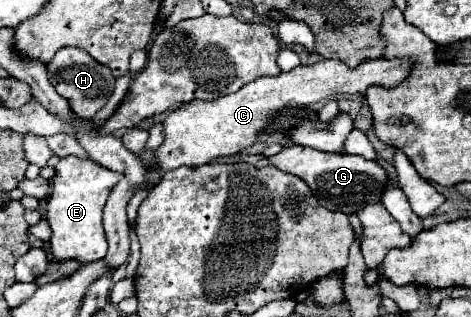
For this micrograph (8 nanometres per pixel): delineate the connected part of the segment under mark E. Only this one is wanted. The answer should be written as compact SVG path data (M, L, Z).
M64 157L56 165L56 175L52 179L52 191L46 205L46 221L52 229L50 251L54 261L78 261L88 265L92 261L104 259L108 251L108 241L102 229L102 209L112 187L122 179L122 173L108 171L90 159Z

